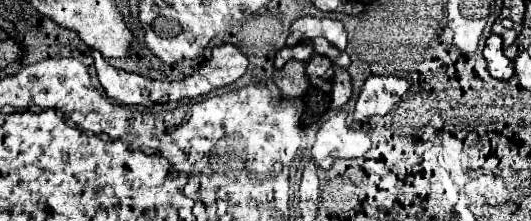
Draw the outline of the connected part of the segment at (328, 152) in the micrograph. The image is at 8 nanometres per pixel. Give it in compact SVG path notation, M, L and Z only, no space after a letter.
M341 111L331 119L327 119L317 131L317 139L311 153L313 153L313 161L321 169L329 169L333 161L341 157L359 157L359 153L365 151L367 145L371 145L365 133L349 129L345 125L345 117L347 113Z

